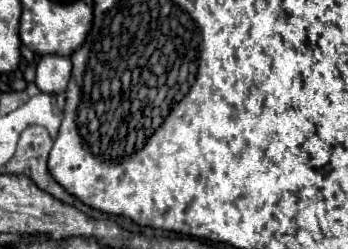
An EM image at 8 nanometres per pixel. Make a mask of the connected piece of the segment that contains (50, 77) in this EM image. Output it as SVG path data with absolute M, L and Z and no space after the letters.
M42 56L36 66L36 86L46 94L62 94L70 82L72 62L66 56Z

